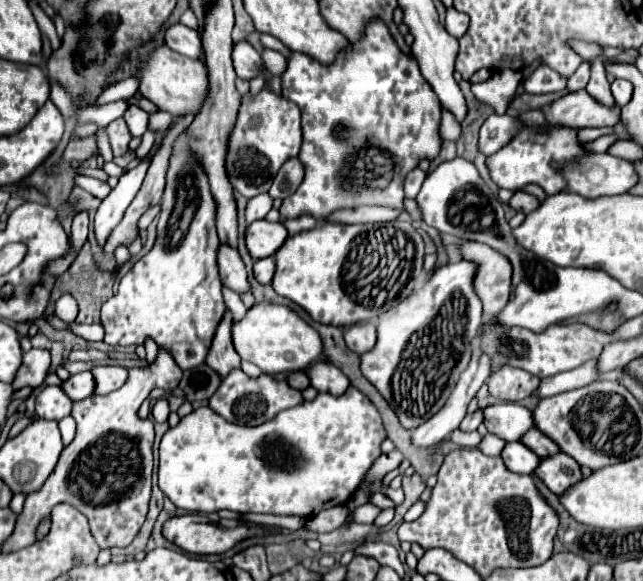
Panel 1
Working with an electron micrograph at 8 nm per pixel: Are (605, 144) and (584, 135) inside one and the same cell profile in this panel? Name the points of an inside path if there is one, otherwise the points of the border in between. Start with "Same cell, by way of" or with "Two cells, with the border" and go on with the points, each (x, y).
Two cells, with the border (584, 143), (594, 142), (595, 140), (597, 140), (597, 138), (600, 138), (601, 136), (614, 134)

